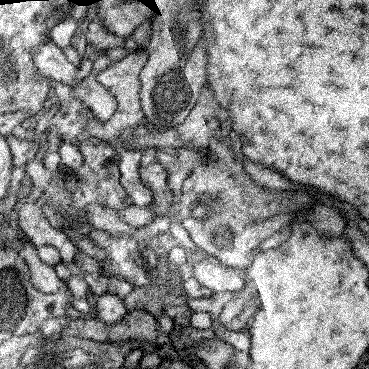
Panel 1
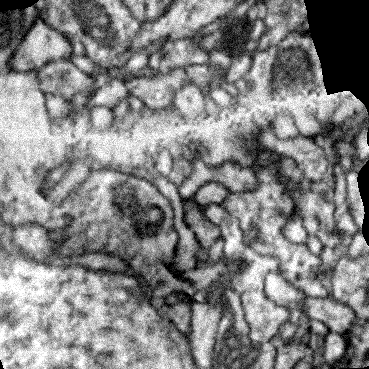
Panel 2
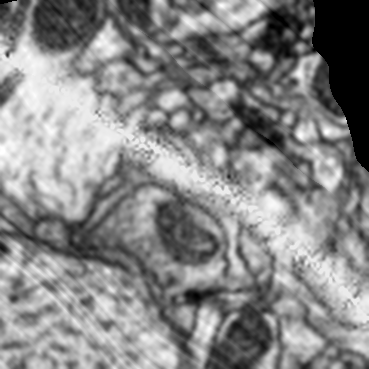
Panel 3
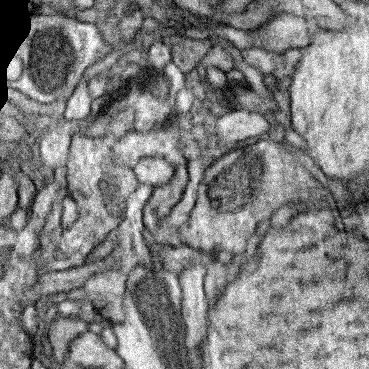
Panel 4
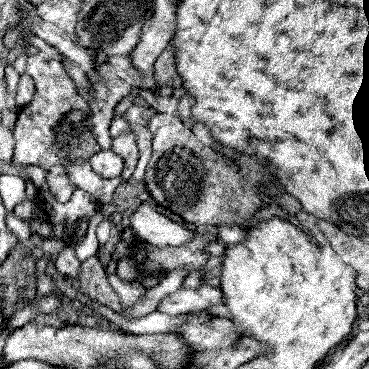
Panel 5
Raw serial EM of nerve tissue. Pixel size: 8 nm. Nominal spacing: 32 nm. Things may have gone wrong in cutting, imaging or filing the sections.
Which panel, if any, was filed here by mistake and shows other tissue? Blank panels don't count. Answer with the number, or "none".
none

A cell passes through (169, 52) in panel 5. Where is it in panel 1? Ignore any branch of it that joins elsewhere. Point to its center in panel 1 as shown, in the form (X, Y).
(208, 109)

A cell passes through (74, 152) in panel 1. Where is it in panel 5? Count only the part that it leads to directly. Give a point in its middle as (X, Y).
(25, 88)

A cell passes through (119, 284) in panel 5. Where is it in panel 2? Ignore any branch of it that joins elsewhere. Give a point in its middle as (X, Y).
(108, 94)

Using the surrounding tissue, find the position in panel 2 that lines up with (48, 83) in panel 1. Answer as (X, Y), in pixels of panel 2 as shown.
(334, 294)

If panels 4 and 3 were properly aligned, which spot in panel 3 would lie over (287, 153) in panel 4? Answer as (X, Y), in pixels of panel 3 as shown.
(125, 197)

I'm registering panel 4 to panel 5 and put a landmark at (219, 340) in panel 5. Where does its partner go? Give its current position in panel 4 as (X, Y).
(304, 23)

